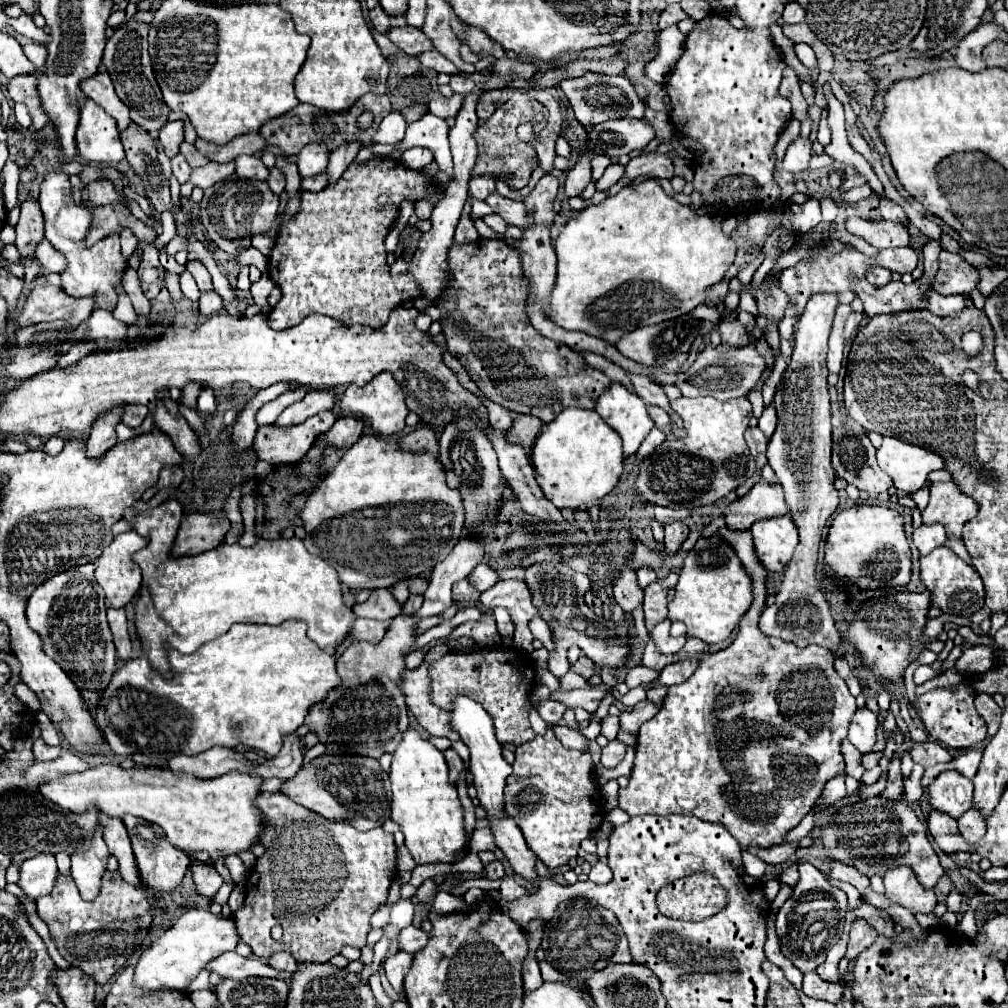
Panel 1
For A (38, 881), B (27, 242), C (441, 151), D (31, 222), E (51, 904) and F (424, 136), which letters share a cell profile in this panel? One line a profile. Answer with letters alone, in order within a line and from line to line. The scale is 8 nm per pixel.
A
B D
C F
E

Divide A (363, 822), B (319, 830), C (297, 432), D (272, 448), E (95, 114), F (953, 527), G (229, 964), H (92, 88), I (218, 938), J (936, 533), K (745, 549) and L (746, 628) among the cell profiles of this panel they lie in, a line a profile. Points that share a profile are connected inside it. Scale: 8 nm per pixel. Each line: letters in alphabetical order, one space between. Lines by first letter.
A
B
C D
E
F
G
H
I
J
K L

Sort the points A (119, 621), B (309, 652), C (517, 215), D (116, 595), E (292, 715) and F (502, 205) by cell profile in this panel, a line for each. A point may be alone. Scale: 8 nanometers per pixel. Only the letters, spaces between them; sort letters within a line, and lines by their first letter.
A
B E
C F
D

